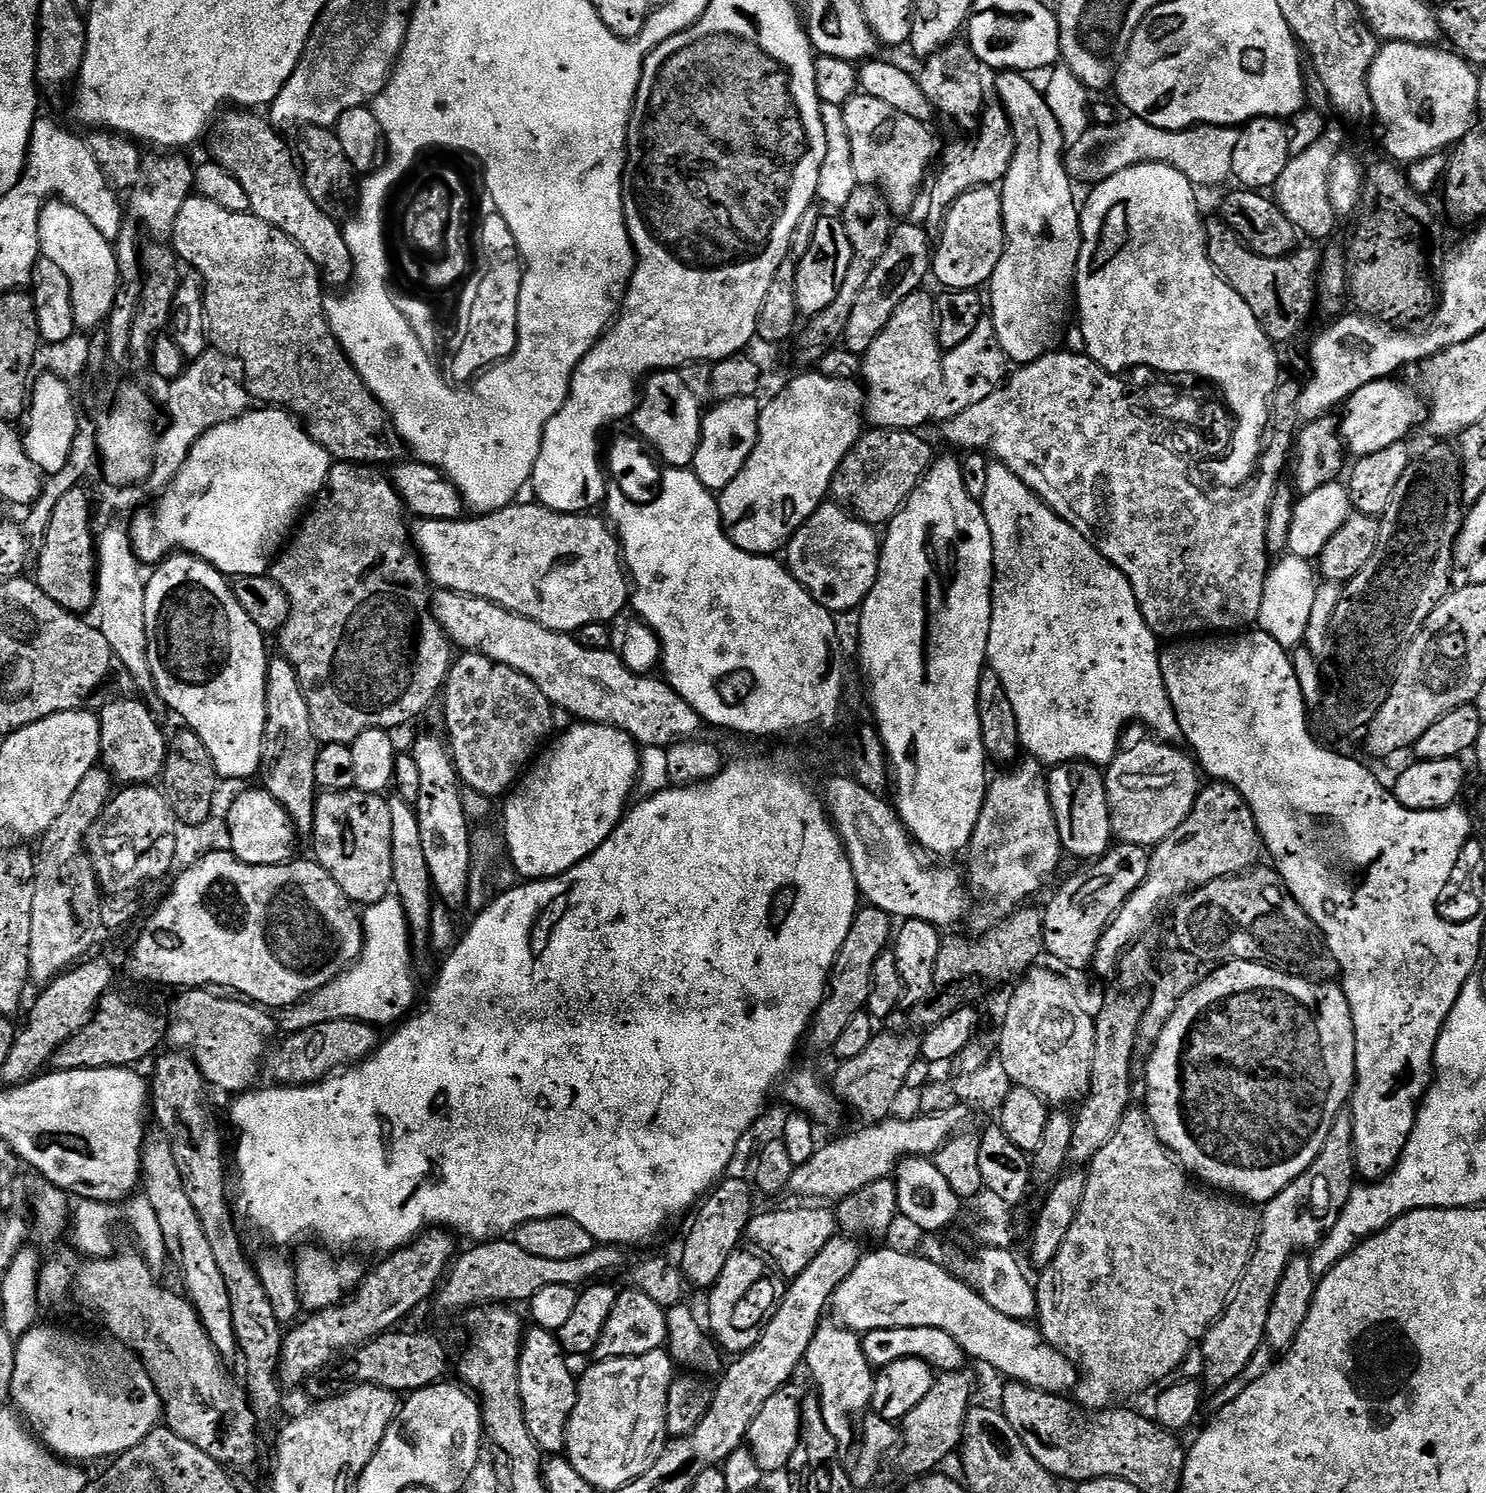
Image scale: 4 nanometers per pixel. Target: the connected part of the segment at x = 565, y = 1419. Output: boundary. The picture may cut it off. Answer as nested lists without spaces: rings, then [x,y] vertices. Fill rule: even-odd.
[[[535,1326],[529,1327],[524,1333],[524,1342],[520,1346],[520,1361],[518,1362],[518,1390],[522,1394],[522,1410],[526,1414],[526,1426],[530,1430],[530,1438],[534,1438],[534,1442],[538,1442],[541,1453],[544,1454],[560,1454],[566,1449],[566,1430],[570,1422],[570,1414],[576,1405],[576,1389],[578,1387],[577,1377],[572,1377],[572,1368],[570,1365],[569,1357],[566,1355],[563,1348],[560,1347],[560,1341],[553,1333],[546,1331],[544,1328],[537,1328]]]

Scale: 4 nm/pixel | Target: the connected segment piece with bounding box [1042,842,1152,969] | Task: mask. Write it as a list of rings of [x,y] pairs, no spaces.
[[[1113,843],[1103,856],[1095,862],[1089,863],[1085,872],[1080,872],[1077,876],[1072,876],[1056,893],[1052,896],[1052,901],[1048,905],[1043,905],[1044,914],[1044,951],[1050,957],[1053,956],[1060,964],[1065,964],[1068,968],[1088,968],[1092,963],[1098,942],[1110,926],[1110,922],[1122,910],[1122,906],[1146,882],[1146,874],[1150,870],[1152,857],[1149,849],[1137,844]]]

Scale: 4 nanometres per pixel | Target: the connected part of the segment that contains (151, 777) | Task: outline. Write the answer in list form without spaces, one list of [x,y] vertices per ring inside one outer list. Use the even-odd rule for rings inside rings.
[[[113,699],[99,709],[100,760],[117,785],[152,784],[161,779],[164,771],[164,759],[168,753],[166,732],[160,729],[156,721],[159,719],[147,703],[128,699]]]

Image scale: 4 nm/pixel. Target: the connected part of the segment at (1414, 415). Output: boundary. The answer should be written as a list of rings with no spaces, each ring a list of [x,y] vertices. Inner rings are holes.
[[[1389,378],[1370,382],[1366,386],[1362,386],[1362,390],[1355,392],[1343,405],[1344,420],[1342,416],[1339,421],[1340,437],[1344,439],[1345,449],[1351,455],[1353,452],[1353,457],[1378,454],[1378,450],[1386,450],[1386,446],[1394,446],[1407,441],[1412,427],[1419,420],[1421,423],[1422,404],[1417,393],[1407,383],[1399,384],[1398,381],[1399,379]],[[1415,395],[1418,401],[1416,401]]]

